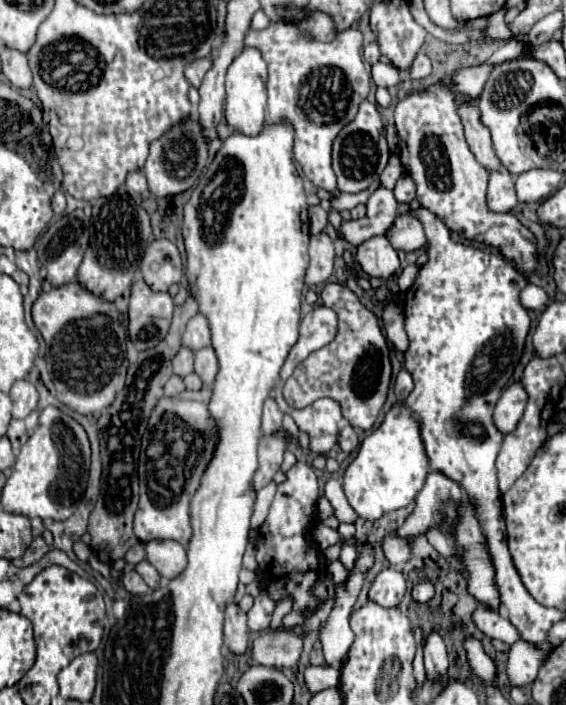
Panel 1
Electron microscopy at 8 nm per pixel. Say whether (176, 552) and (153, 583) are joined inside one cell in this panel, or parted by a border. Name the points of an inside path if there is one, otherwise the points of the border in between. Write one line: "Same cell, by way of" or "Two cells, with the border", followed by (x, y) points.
Two cells, with the border (146, 560), (148, 560), (156, 568), (156, 571), (158, 571), (158, 573), (161, 575), (163, 581)

